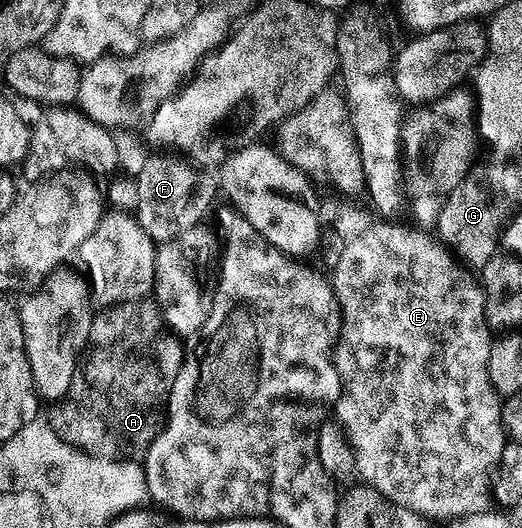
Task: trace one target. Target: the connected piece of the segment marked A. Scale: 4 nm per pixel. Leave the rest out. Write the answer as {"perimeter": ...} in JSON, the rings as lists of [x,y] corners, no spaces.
{"perimeter":[[[153,300],[124,301],[101,310],[90,324],[90,339],[80,358],[80,368],[65,397],[48,414],[50,426],[64,443],[88,454],[107,459],[138,459],[145,454],[164,428],[172,383],[184,360],[183,342],[164,327]]]}

